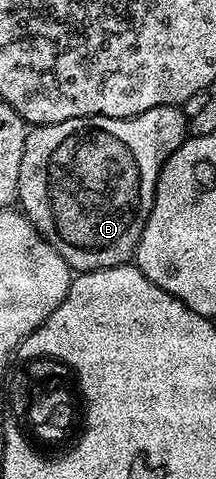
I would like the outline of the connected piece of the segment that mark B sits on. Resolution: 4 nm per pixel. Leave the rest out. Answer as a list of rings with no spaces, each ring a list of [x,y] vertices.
[[[179,106],[155,107],[146,109],[146,113],[135,115],[129,119],[115,119],[114,117],[102,117],[91,115],[90,117],[74,117],[70,121],[58,121],[57,123],[41,123],[33,126],[26,137],[26,145],[22,149],[22,169],[18,169],[18,207],[27,215],[34,229],[41,237],[56,250],[68,263],[73,272],[97,271],[107,267],[117,267],[128,263],[136,254],[136,246],[142,237],[142,229],[148,220],[150,209],[154,205],[154,193],[156,182],[160,176],[162,165],[176,150],[189,138],[189,118],[183,114]]]

